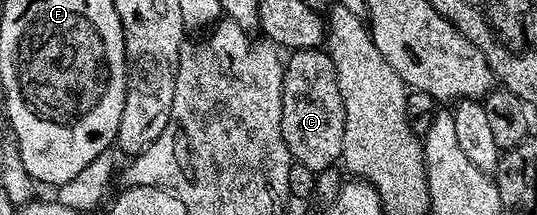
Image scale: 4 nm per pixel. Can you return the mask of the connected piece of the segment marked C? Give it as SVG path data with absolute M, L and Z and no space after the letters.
M322 47L297 48L286 57L283 66L281 138L285 138L285 146L292 161L301 166L309 166L309 170L315 173L340 163L345 138L345 106L341 102L341 89L337 87L337 70L333 70L333 58L329 58Z

